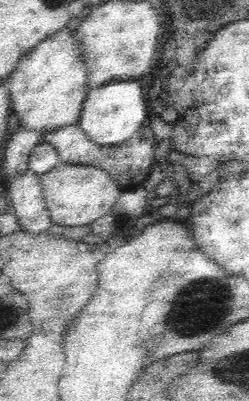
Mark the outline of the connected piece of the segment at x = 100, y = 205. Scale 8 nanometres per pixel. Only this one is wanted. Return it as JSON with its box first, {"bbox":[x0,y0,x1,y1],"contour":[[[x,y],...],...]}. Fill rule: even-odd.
{"bbox":[39,163,120,226],"contour":[[[58,163],[53,170],[39,177],[46,208],[51,221],[62,226],[86,226],[102,218],[116,204],[120,185],[103,168],[81,164]]]}

